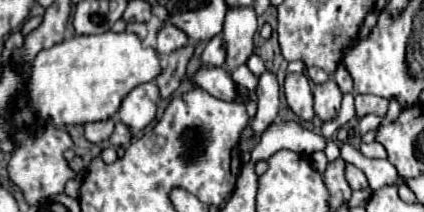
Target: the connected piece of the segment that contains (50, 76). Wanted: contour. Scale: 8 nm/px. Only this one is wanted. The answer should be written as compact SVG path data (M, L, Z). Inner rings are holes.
M109 30L103 34L75 36L39 52L33 60L27 90L33 108L53 124L87 124L113 118L133 88L153 82L161 72L163 66L155 48L145 48L133 32L117 34Z

